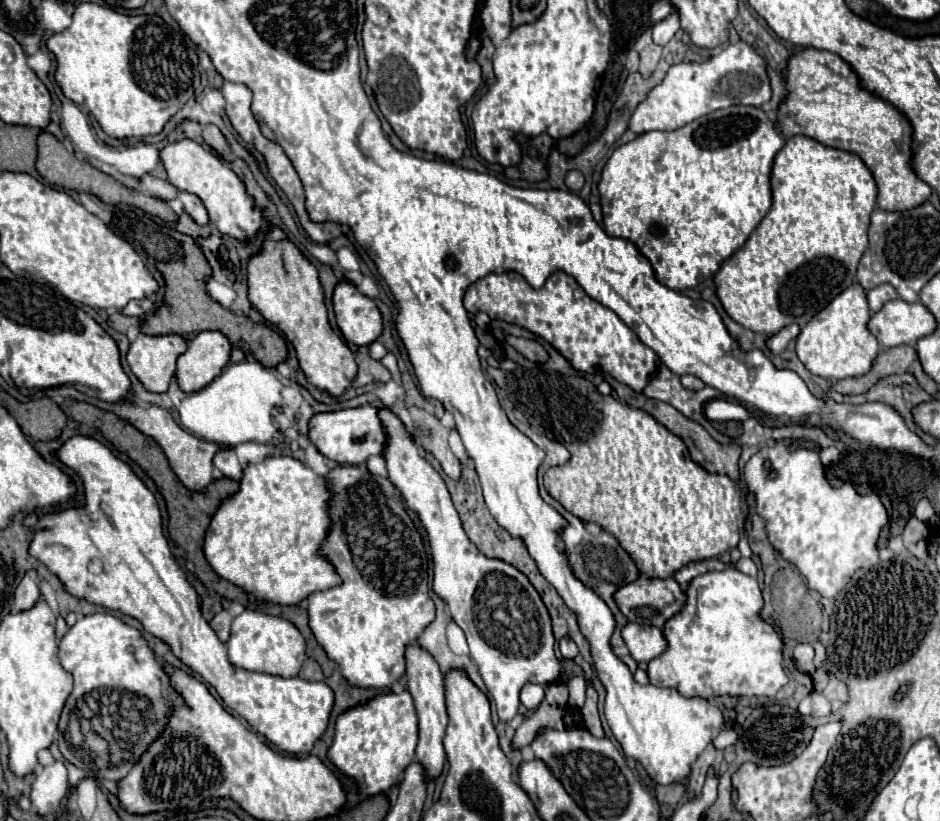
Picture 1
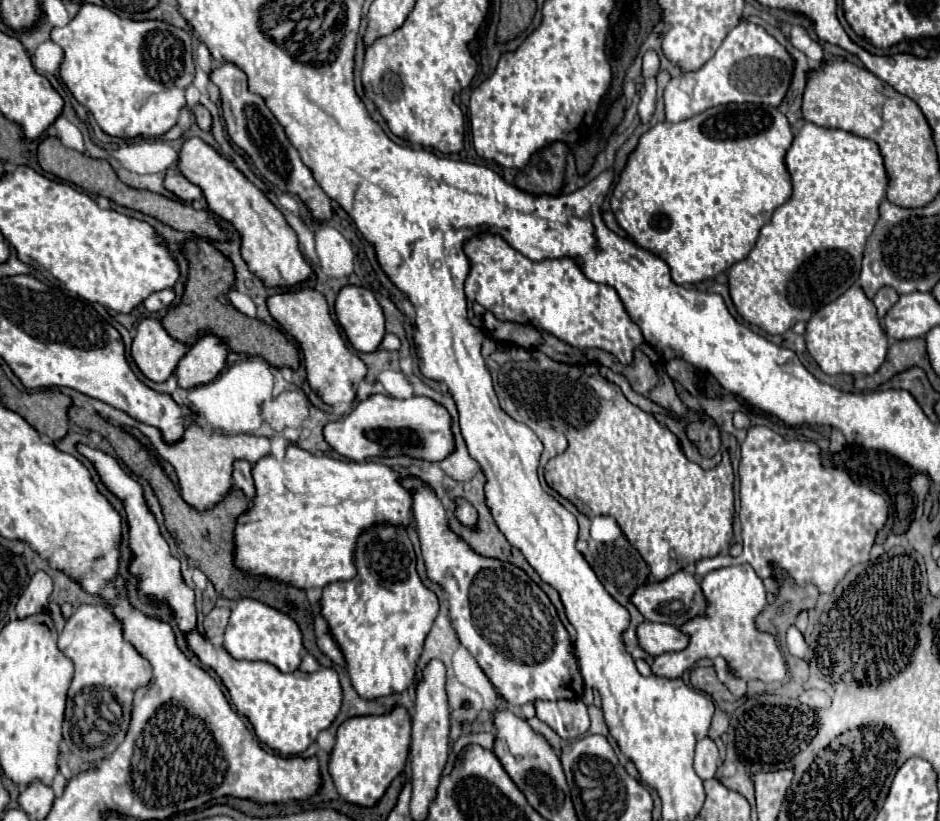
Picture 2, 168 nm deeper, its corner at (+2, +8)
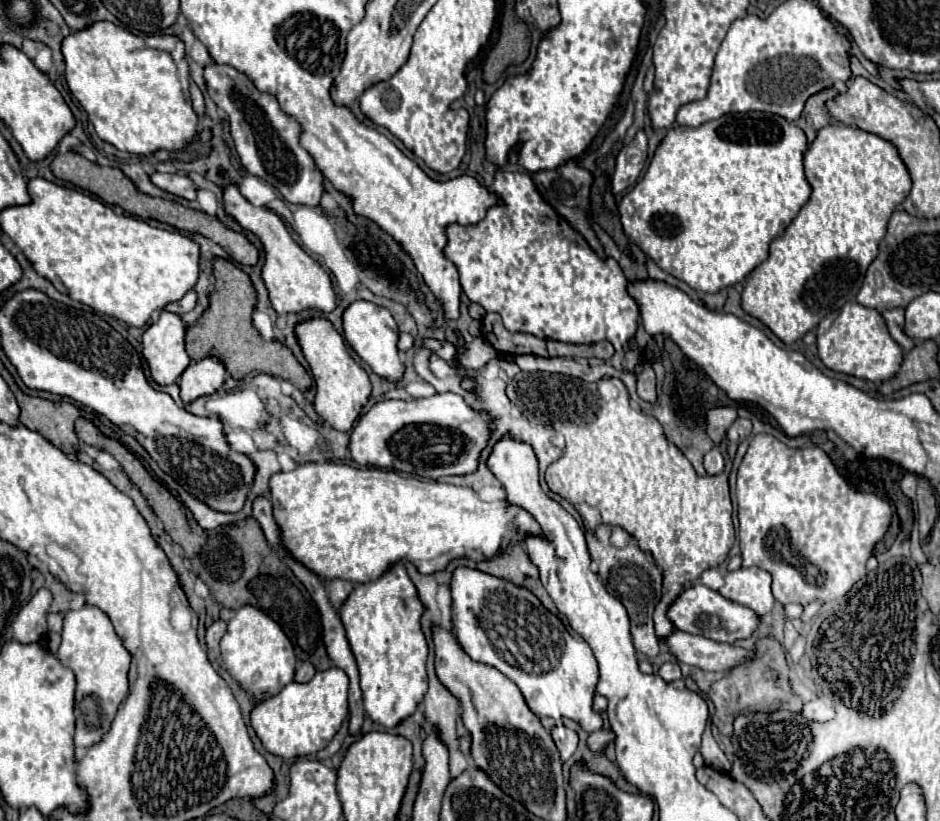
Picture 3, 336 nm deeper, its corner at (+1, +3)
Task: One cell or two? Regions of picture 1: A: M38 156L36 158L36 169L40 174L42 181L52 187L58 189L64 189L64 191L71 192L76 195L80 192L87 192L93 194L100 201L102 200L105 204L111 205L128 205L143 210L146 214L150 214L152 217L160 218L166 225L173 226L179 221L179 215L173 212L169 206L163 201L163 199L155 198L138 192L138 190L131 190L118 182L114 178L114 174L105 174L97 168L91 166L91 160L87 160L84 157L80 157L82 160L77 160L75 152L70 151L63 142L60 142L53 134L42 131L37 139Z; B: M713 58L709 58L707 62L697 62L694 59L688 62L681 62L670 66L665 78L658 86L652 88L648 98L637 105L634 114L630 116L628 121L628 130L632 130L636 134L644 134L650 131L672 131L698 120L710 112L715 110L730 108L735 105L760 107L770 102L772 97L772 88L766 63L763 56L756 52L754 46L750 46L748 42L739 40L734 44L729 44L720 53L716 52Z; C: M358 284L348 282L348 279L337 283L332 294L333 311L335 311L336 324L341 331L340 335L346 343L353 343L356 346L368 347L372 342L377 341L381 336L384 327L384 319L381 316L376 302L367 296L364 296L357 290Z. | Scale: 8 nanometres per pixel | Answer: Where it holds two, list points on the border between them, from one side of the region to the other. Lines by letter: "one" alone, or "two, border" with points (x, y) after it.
A: one
B: one
C: one

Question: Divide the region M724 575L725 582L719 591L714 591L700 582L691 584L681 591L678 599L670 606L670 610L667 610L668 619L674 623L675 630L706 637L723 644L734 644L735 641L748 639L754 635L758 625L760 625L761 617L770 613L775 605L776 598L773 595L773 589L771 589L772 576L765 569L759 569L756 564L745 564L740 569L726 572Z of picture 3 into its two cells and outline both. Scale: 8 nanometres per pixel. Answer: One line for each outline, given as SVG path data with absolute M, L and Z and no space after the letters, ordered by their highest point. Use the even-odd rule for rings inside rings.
M745 564L724 575L724 585L719 589L722 596L750 607L761 617L772 611L776 598L771 589L772 576L765 569L759 569L756 564Z
M700 582L691 584L681 591L678 599L670 606L670 610L667 610L667 616L674 623L675 630L706 637L723 644L734 644L735 641L752 637L761 620L761 616L750 607L735 603L722 596L718 590L714 591Z

